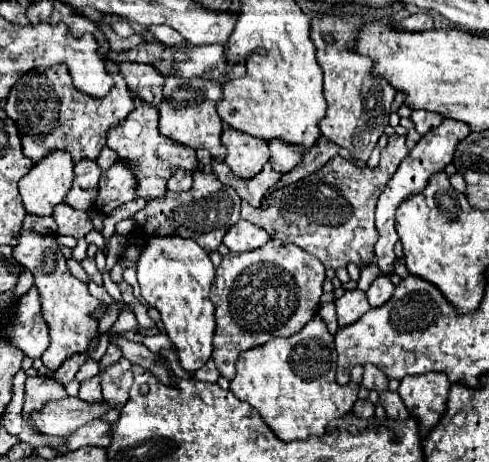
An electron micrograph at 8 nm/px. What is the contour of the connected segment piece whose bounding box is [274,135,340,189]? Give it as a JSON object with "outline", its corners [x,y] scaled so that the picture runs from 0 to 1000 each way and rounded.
{"outline":[[[654,292],[650,305],[646,305],[646,314],[638,314],[638,323],[630,323],[630,331],[622,331],[622,344],[613,348],[613,357],[605,357],[597,370],[589,370],[589,374],[573,387],[573,396],[560,400],[560,409],[564,409],[564,405],[577,405],[577,400],[589,400],[589,396],[601,396],[601,392],[609,392],[613,383],[626,383],[626,379],[650,370],[650,366],[654,366],[658,357],[667,357],[679,340],[687,340],[691,327],[695,327],[695,318],[687,318],[679,305],[663,301],[663,292]]]}

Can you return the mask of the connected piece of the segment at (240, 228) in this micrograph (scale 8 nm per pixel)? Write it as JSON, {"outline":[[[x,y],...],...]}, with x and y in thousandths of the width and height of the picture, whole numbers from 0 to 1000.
{"outline":[[[487,478],[483,487],[470,491],[470,500],[458,509],[458,530],[470,543],[515,543],[552,522],[548,504],[540,496],[507,483],[507,478]]]}

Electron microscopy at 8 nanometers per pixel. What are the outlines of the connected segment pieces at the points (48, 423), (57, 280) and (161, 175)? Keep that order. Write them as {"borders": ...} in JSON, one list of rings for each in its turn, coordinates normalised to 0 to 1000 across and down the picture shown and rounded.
{"borders":[[[[160,859],[102,868],[82,894],[70,894],[65,907],[82,937],[110,946],[143,946],[160,924],[204,907],[225,885],[213,885],[213,868],[180,872]]],[[[45,500],[37,513],[37,530],[29,535],[25,556],[57,578],[74,600],[74,621],[86,652],[90,690],[102,703],[102,751],[90,760],[86,781],[98,799],[119,799],[139,773],[155,764],[172,764],[184,747],[184,734],[200,721],[200,695],[184,686],[184,677],[209,656],[180,634],[180,617],[151,604],[135,582],[135,561],[115,526],[110,509],[86,509],[74,500]]],[[[278,210],[282,232],[241,271],[233,271],[221,284],[221,318],[229,318],[245,344],[262,348],[274,361],[274,374],[282,383],[282,409],[278,409],[278,426],[335,426],[339,418],[339,392],[352,379],[356,361],[372,361],[380,370],[397,366],[405,357],[401,348],[401,327],[368,314],[344,297],[335,297],[323,279],[323,236],[311,227],[294,227],[294,219],[286,219]]]]}

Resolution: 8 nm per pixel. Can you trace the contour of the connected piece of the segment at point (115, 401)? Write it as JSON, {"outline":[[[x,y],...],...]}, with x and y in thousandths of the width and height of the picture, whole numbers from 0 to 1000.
{"outline":[[[245,777],[237,790],[229,790],[204,807],[213,868],[221,868],[229,881],[262,868],[262,846],[270,833],[266,794],[270,794],[270,786],[262,777]]]}

